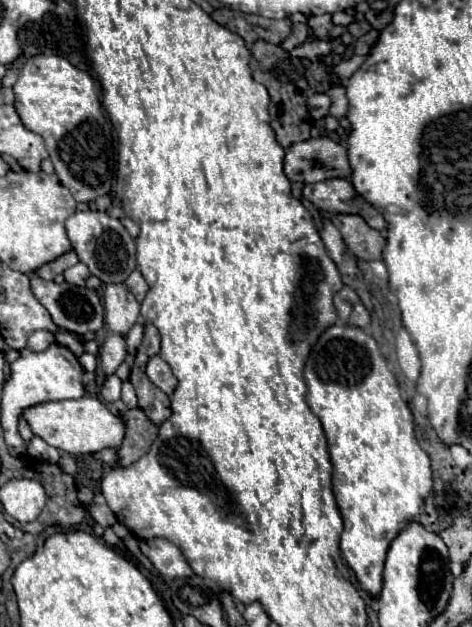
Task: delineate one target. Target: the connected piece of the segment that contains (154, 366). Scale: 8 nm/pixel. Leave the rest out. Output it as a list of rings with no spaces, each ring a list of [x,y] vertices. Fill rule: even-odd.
[[[159,355],[151,357],[151,361],[149,361],[149,365],[147,365],[147,377],[149,377],[161,391],[165,391],[167,395],[171,395],[171,393],[175,391],[175,387],[177,387],[177,377],[171,373],[171,367],[169,367]]]

